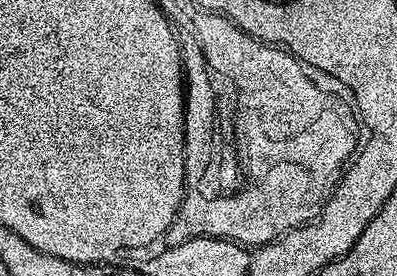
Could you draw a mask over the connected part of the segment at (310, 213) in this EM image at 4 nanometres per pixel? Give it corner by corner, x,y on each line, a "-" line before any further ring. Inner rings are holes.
225,17
213,19
213,59
209,67
219,69
219,73
232,83
235,92
233,124
243,186
229,195
229,203
217,203
217,223
213,223
213,211
197,211
197,203
189,203
185,211
178,209
173,223
165,231
169,243
182,246
197,236
212,236
252,249
270,243
296,227
312,224
320,216
325,202
332,197
347,164
358,154
359,119
354,108
317,87
312,79
314,76
288,50
261,39
245,39
245,31
229,27

